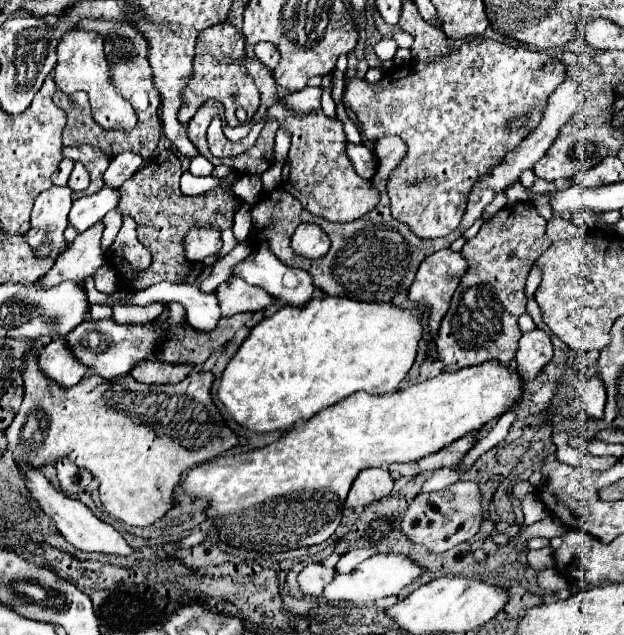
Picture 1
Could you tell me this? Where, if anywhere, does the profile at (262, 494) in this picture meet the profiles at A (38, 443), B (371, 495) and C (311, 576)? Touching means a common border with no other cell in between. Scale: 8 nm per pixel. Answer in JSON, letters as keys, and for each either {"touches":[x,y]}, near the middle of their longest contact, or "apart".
{"A":{"touches":[203,463]},"B":{"touches":[357,476]},"C":"apart"}

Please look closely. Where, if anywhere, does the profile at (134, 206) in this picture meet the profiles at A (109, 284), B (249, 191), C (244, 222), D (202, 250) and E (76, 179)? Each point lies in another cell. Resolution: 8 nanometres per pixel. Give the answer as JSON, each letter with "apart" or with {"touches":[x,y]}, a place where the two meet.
{"A":{"touches":[117,276]},"B":{"touches":[233,184]},"C":{"touches":[233,219]},"D":{"touches":[187,234]},"E":"apart"}

